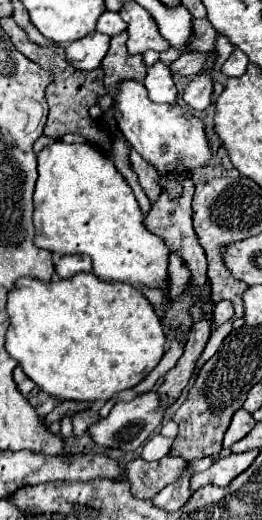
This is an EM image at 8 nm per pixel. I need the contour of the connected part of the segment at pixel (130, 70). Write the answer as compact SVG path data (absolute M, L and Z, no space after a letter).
M126 33L112 37L110 49L106 57L102 59L102 69L104 69L104 87L110 97L118 93L118 85L126 79L134 79L138 83L144 81L146 77L146 67L142 61L142 55L128 55L126 51Z

